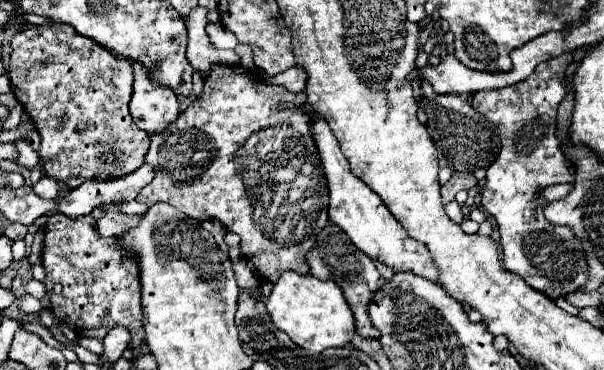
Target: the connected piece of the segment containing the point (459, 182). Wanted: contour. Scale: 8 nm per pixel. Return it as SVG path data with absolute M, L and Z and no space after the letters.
M453 172L449 182L445 186L441 186L441 196L443 196L443 204L449 204L451 200L455 200L455 194L459 190L471 190L473 186L477 186L479 182L475 180L475 176L471 172Z

